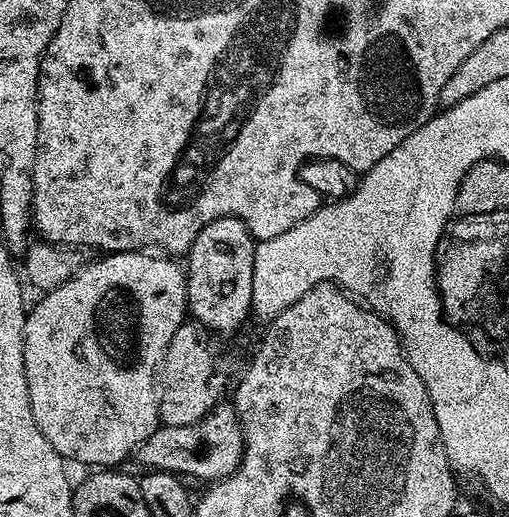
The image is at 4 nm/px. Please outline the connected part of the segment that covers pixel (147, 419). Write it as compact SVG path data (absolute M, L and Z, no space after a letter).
M127 251L125 253L111 252L103 261L94 261L78 270L70 280L60 287L49 290L39 299L26 314L24 327L24 371L28 379L28 395L32 403L32 415L36 419L36 427L44 431L44 439L56 447L56 451L67 462L79 461L90 467L118 467L126 456L137 449L160 428L159 404L160 389L156 384L156 374L161 370L165 352L172 339L178 335L178 328L188 317L186 308L186 271L177 260L166 255L153 257L150 251Z

